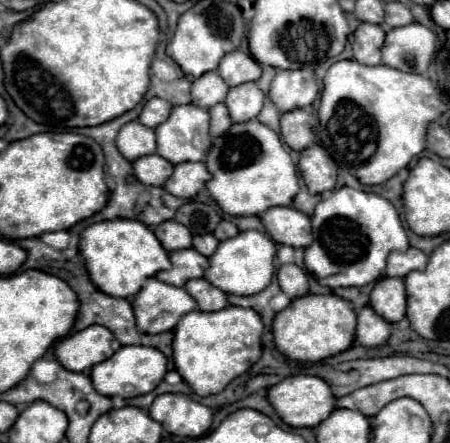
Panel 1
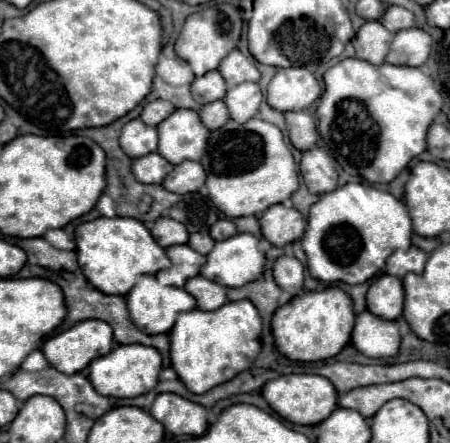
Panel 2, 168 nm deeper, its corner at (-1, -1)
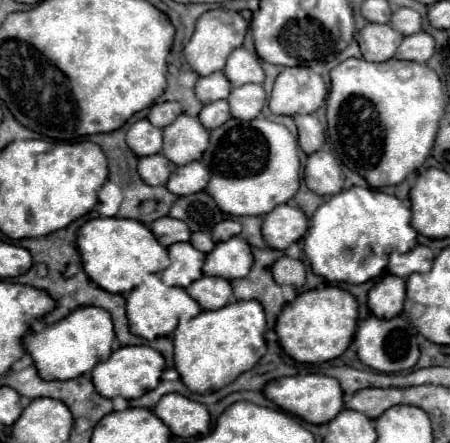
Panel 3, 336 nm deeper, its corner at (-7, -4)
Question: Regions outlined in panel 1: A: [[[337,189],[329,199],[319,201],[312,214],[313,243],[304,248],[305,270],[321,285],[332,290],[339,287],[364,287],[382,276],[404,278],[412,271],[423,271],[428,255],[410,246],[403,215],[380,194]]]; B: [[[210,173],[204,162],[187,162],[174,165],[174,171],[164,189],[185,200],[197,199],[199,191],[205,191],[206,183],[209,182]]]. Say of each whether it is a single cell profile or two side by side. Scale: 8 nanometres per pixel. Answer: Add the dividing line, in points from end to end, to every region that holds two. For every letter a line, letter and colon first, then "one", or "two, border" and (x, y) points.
A: two, border (410, 246), (402, 251), (392, 251), (386, 257), (384, 275)
B: one

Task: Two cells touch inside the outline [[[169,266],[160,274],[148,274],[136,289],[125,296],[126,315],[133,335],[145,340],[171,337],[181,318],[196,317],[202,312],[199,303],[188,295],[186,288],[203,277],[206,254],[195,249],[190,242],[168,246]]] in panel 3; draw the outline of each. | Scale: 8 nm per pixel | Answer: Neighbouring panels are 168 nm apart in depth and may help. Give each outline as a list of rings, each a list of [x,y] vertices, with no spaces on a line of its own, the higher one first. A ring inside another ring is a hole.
[[[190,242],[168,246],[169,266],[159,274],[160,280],[168,286],[188,288],[193,281],[203,277],[206,254],[195,249]]]
[[[148,274],[136,289],[126,294],[125,300],[129,328],[133,335],[145,340],[171,337],[181,318],[196,317],[196,314],[202,312],[199,303],[193,300],[184,288],[165,285],[159,274]]]

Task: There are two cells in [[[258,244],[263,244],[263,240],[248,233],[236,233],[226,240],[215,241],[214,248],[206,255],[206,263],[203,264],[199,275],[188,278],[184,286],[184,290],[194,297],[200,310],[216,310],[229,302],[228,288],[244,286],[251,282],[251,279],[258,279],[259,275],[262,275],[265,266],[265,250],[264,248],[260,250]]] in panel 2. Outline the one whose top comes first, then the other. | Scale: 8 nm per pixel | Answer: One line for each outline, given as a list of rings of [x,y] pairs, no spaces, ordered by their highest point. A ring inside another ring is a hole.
[[[236,233],[226,240],[215,241],[199,275],[226,289],[258,279],[265,266],[265,250],[260,250],[258,244],[263,244],[263,240],[248,233]]]
[[[196,275],[188,278],[185,282],[184,290],[194,297],[197,307],[200,310],[212,311],[223,306],[228,301],[227,289],[217,282],[212,282],[209,278]]]

